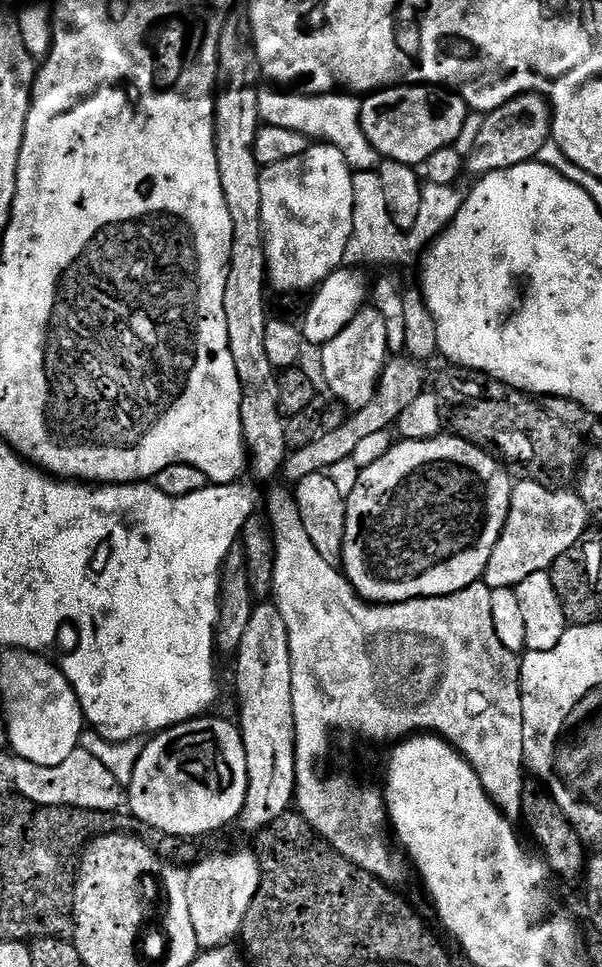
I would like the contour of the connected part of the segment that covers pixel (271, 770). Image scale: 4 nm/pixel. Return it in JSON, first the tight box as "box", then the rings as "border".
{"box":[234,602,296,834],"border":[[[260,602],[253,607],[234,663],[236,663],[236,692],[240,695],[238,727],[246,750],[248,771],[246,802],[240,811],[238,824],[246,831],[252,832],[251,834],[259,834],[266,825],[274,822],[274,818],[278,818],[293,807],[296,795],[296,727],[290,678],[290,640],[286,634],[286,624],[282,622],[282,614],[278,614],[275,603]]]}

